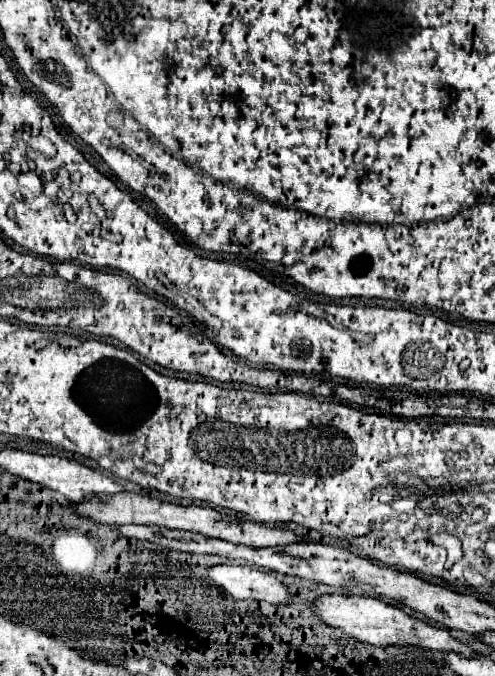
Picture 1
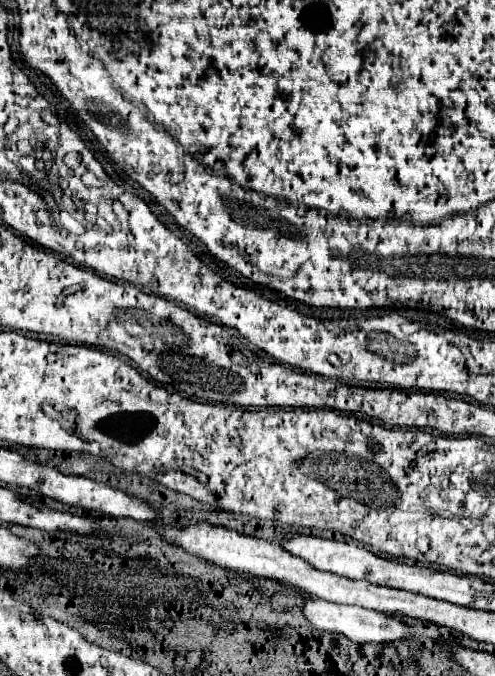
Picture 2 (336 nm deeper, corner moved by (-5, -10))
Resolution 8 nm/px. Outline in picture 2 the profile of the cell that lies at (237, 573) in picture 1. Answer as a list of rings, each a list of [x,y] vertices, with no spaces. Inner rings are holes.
[[[308,598],[302,606],[302,616],[312,626],[316,626],[324,632],[338,632],[338,634],[344,634],[348,640],[360,642],[360,644],[364,644],[364,642],[392,642],[396,638],[408,638],[410,636],[408,626],[404,626],[402,622],[398,622],[390,614],[366,610],[366,608],[360,608],[360,606],[334,604],[334,602],[326,602],[326,600],[320,600],[320,598]]]

